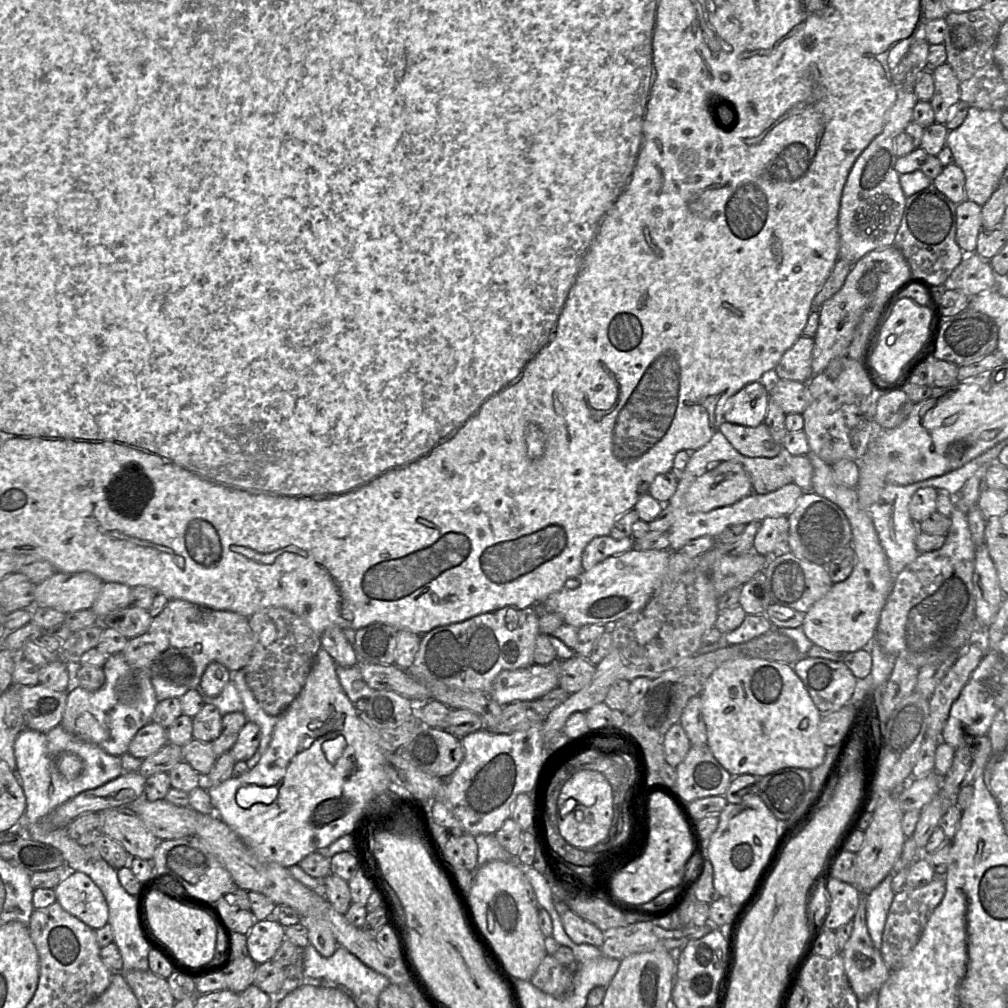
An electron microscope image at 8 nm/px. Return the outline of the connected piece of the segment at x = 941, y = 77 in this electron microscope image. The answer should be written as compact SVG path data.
M948 63L938 66L933 71L934 95L929 101L936 123L946 124L960 101L959 81Z

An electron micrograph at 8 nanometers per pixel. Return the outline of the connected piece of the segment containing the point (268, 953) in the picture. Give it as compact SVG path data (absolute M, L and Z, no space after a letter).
M255 921L247 934L247 953L257 964L262 964L273 958L283 940L285 927L278 921Z

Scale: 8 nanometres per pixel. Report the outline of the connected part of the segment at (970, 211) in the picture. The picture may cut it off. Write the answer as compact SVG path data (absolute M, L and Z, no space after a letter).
M971 200L957 204L956 241L965 253L974 253L979 233L982 230L982 207Z

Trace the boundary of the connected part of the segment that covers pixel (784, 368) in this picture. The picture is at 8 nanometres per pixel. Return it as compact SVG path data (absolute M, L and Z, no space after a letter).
M801 335L796 342L783 354L775 367L775 373L781 380L808 383L813 376L812 351L813 338Z

